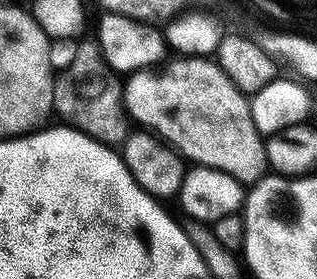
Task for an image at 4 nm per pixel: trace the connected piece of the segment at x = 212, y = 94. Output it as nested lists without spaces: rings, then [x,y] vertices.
[[[202,56],[171,59],[162,66],[141,68],[126,77],[123,84],[126,115],[139,123],[136,125],[167,141],[192,165],[221,170],[244,186],[262,180],[269,172],[267,146],[265,137],[253,126],[248,93],[242,92],[214,59]]]

